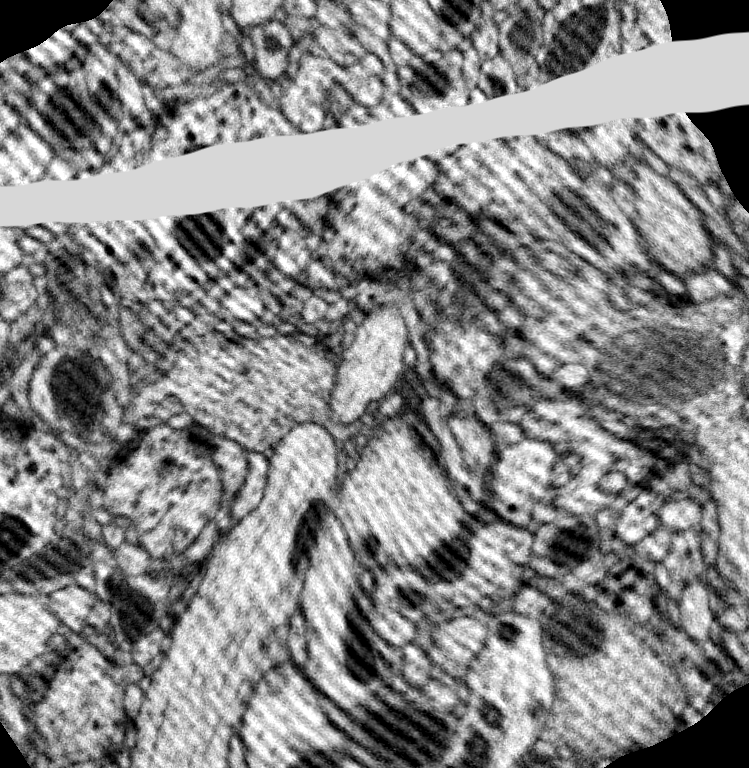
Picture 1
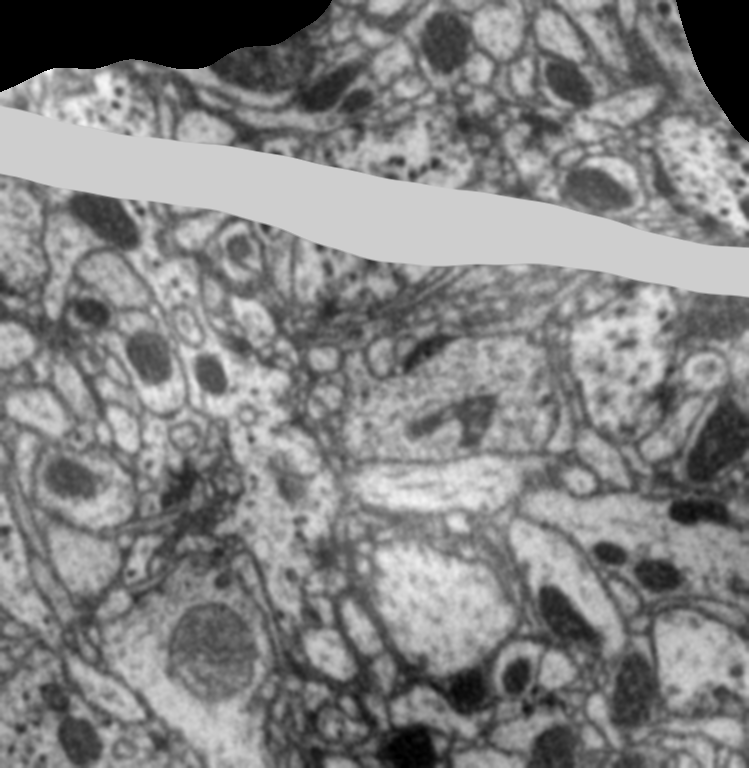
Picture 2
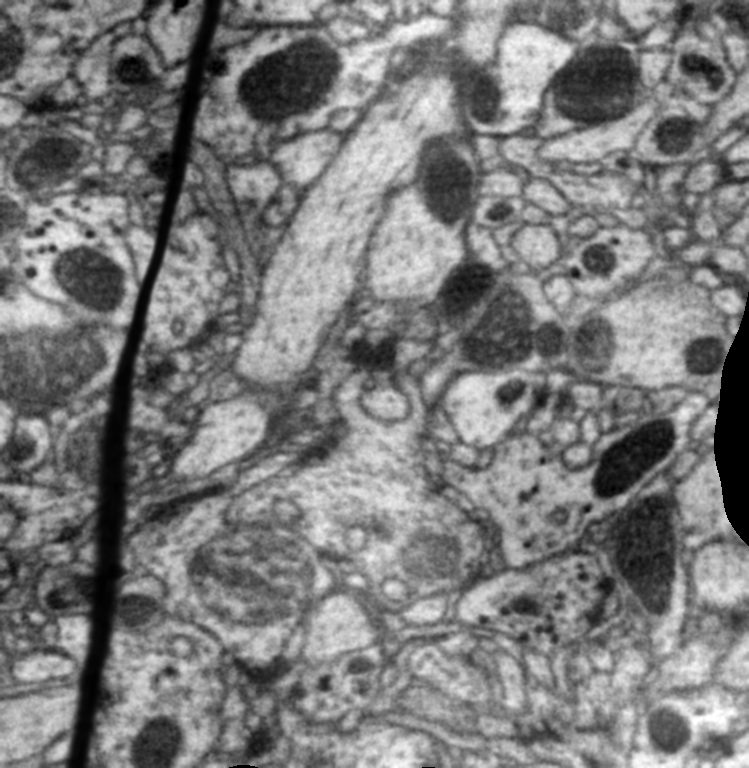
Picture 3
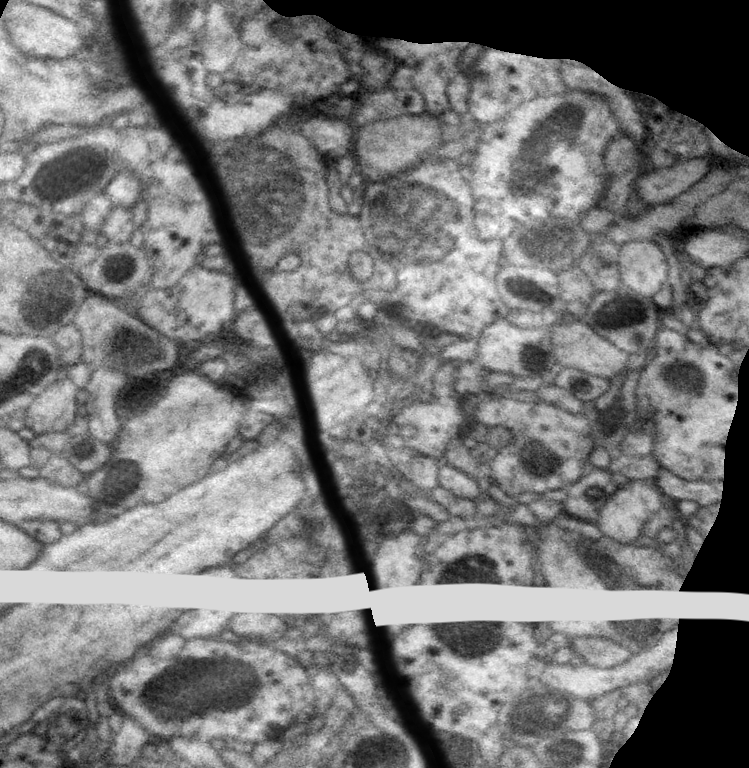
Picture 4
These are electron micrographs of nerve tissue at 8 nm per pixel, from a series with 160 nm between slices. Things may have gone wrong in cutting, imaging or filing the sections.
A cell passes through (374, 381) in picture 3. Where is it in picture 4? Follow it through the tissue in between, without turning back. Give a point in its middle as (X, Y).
(254, 325)

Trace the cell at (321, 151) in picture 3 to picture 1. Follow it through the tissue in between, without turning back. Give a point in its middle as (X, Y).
(248, 494)

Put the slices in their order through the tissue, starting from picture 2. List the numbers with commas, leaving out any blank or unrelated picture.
2, 1, 4, 3

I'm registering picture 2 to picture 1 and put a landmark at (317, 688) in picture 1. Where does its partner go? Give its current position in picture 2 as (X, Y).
(646, 638)

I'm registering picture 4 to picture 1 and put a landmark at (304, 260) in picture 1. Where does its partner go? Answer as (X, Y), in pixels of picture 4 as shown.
(428, 474)

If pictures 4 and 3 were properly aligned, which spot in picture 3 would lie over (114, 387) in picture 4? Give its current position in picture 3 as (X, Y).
(504, 289)

